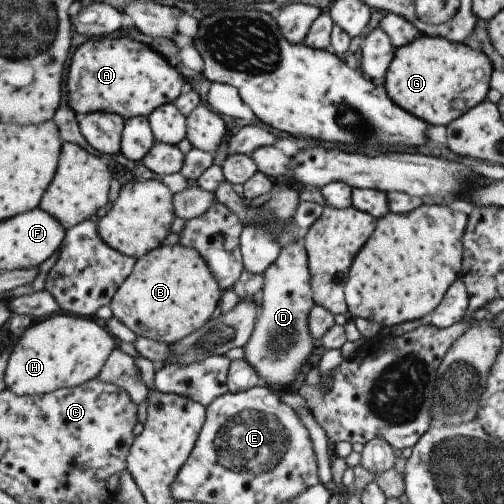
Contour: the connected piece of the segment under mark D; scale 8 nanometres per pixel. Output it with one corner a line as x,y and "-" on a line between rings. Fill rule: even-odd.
301,241
283,247
277,258
262,272
262,299
258,315
247,342
242,346
244,361
253,368
263,384
290,386
300,371
309,367
307,361
317,345
309,334
308,312
314,305
310,276

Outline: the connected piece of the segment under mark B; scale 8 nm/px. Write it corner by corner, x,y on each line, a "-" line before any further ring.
175,243
172,245
161,245
156,249
146,252
144,255
141,255
139,259
135,259
133,268
131,272
127,275
127,278
117,287
116,293
112,296
112,299
109,301
109,310
111,314
115,317
121,324
124,324
136,334
139,338
153,339
159,342
164,342
165,344
172,345
178,340
181,340
183,337
190,335
191,332
197,330
204,322
207,322
211,318
211,313
215,310
215,307
218,306
222,292
218,287
218,284
215,282
213,275
209,272
205,261
201,258
201,255
194,248
184,247
181,243

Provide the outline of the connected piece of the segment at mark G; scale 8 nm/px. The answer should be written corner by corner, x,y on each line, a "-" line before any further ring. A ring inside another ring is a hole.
421,35
409,44
396,48
393,58
384,76
384,90
399,108
425,120
429,125
446,125
455,120
461,112
465,112
485,100
490,89
488,82
492,73
492,64
483,54
471,50
463,43
454,43
446,38

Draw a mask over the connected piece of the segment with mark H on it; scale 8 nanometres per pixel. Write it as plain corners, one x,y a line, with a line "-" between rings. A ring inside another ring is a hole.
55,314
29,325
12,347
4,370
7,389
17,396
44,395
95,379
117,341
106,327
82,316

